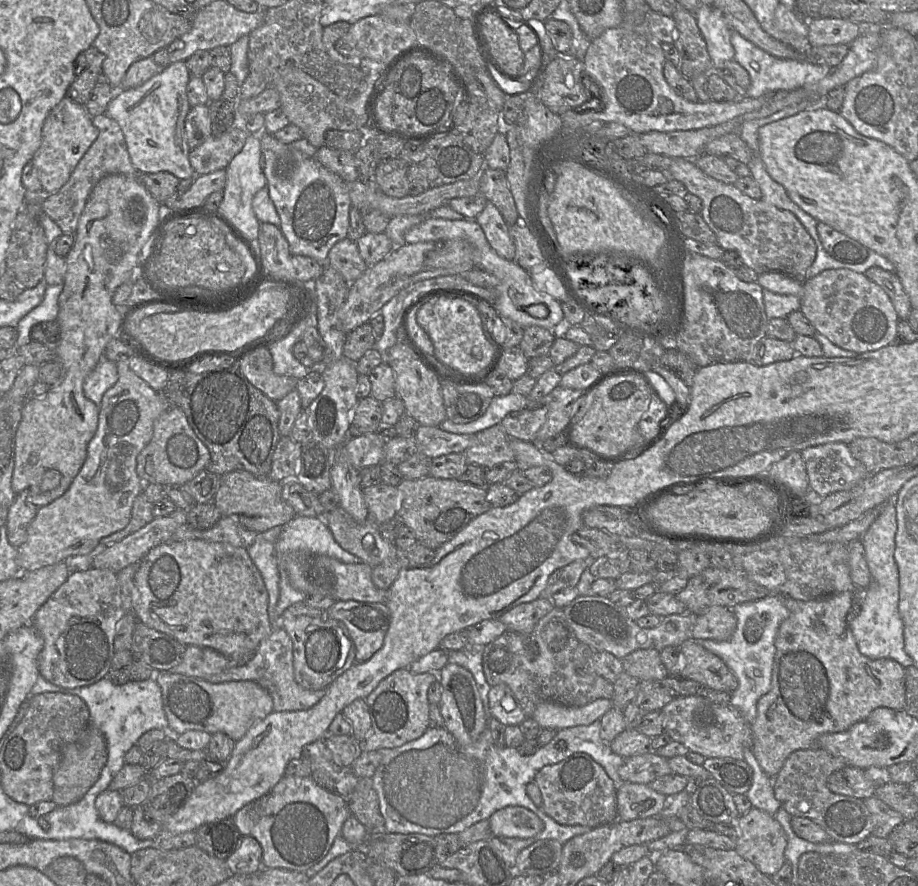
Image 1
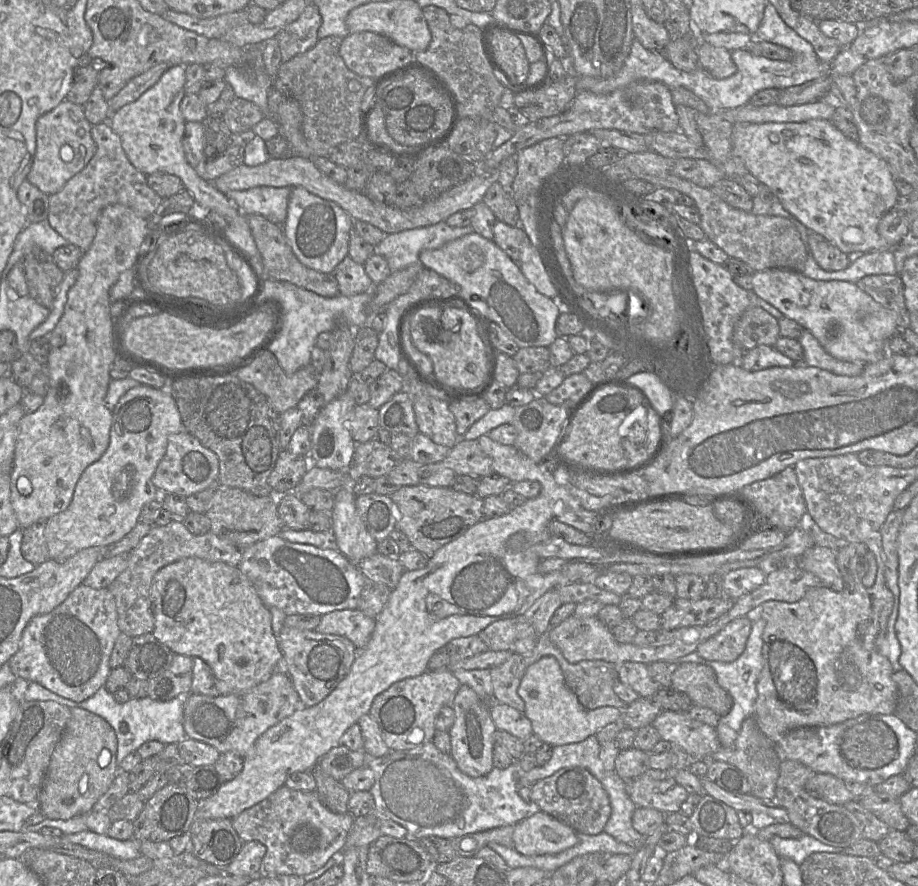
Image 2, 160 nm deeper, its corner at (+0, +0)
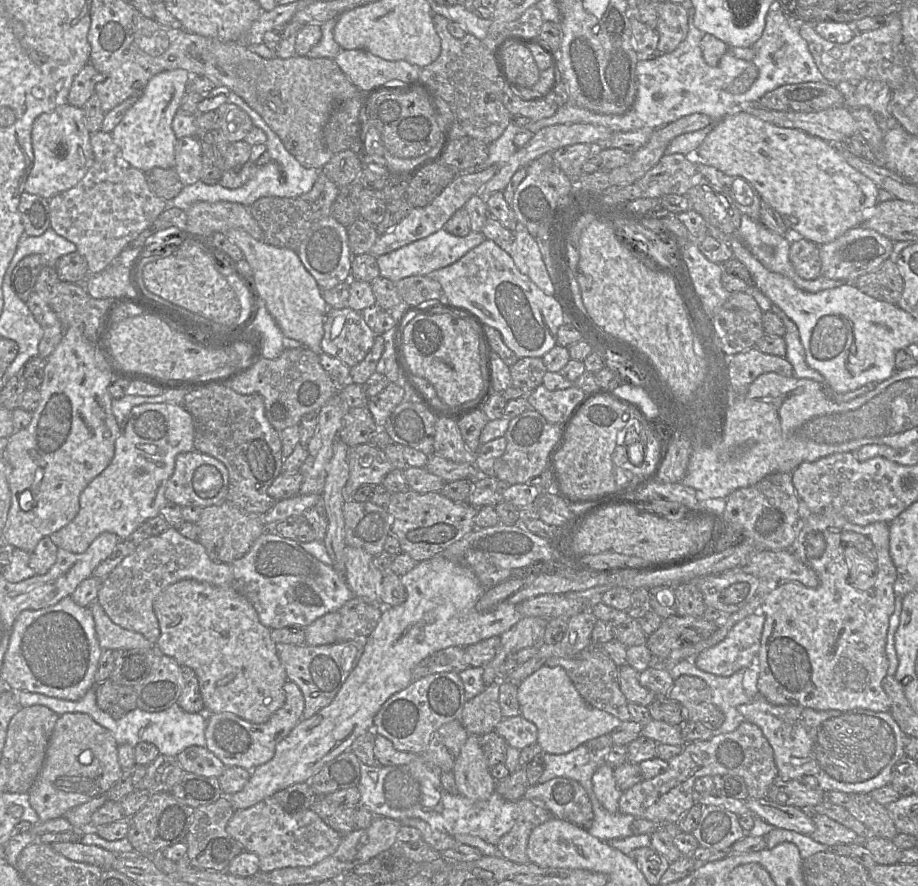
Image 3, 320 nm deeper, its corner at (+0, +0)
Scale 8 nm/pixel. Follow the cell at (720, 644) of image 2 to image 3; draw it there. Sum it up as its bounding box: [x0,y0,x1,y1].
[686,613,765,677]

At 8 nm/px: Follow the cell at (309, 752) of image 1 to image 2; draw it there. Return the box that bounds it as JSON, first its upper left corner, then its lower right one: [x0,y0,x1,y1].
[312,764,351,813]

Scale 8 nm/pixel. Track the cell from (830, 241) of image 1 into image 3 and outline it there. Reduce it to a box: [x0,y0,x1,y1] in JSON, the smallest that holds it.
[789,238,821,280]

